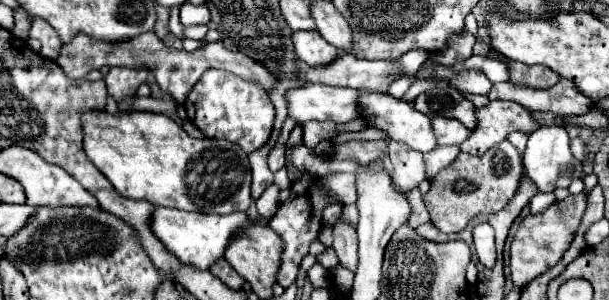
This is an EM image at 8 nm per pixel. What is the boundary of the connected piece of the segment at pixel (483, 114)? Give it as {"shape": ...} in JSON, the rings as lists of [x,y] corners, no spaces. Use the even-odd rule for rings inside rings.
{"shape":[[[490,101],[484,107],[476,107],[476,121],[476,131],[470,131],[468,139],[460,145],[460,151],[470,155],[482,155],[488,147],[504,141],[510,131],[532,133],[540,127],[540,123],[514,101]]]}

